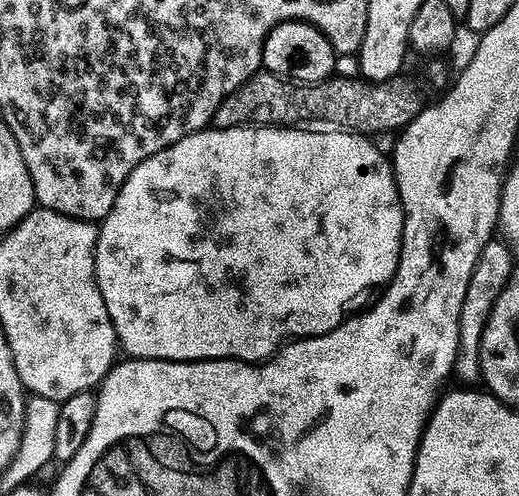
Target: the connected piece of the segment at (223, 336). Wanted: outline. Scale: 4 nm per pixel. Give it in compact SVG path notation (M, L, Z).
M289 128L269 129L230 129L224 130L198 130L195 134L185 136L177 140L166 150L157 152L149 156L125 180L125 184L117 192L117 200L113 200L113 208L98 223L99 235L95 241L95 279L99 285L101 296L105 300L105 308L109 312L109 320L115 329L115 336L118 345L124 355L131 358L163 358L166 362L198 362L208 358L237 358L241 362L254 362L256 364L270 359L288 340L302 340L314 338L316 334L328 334L336 326L344 321L343 305L351 302L362 290L367 290L370 286L382 287L390 282L395 275L395 269L399 263L399 253L403 247L403 206L399 203L399 185L395 183L395 172L390 161L383 159L383 154L374 146L370 137L359 132L352 132L347 128L317 128L313 132L298 134Z

